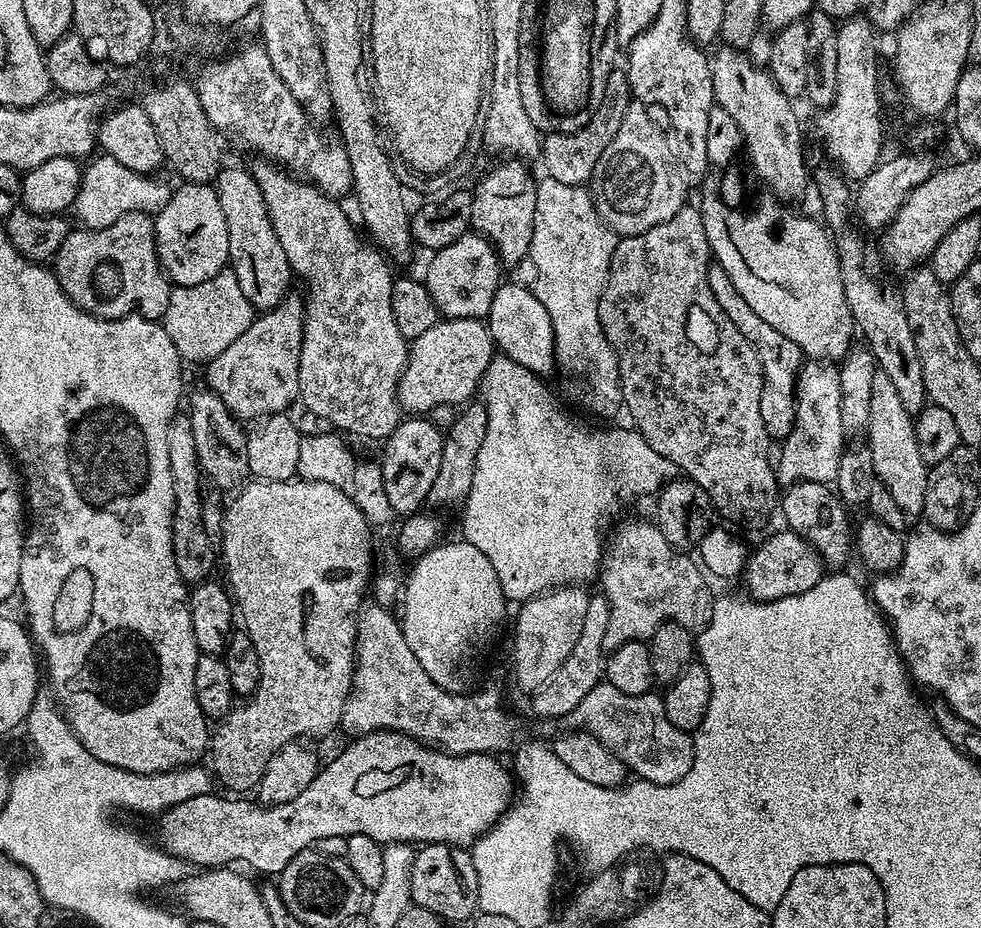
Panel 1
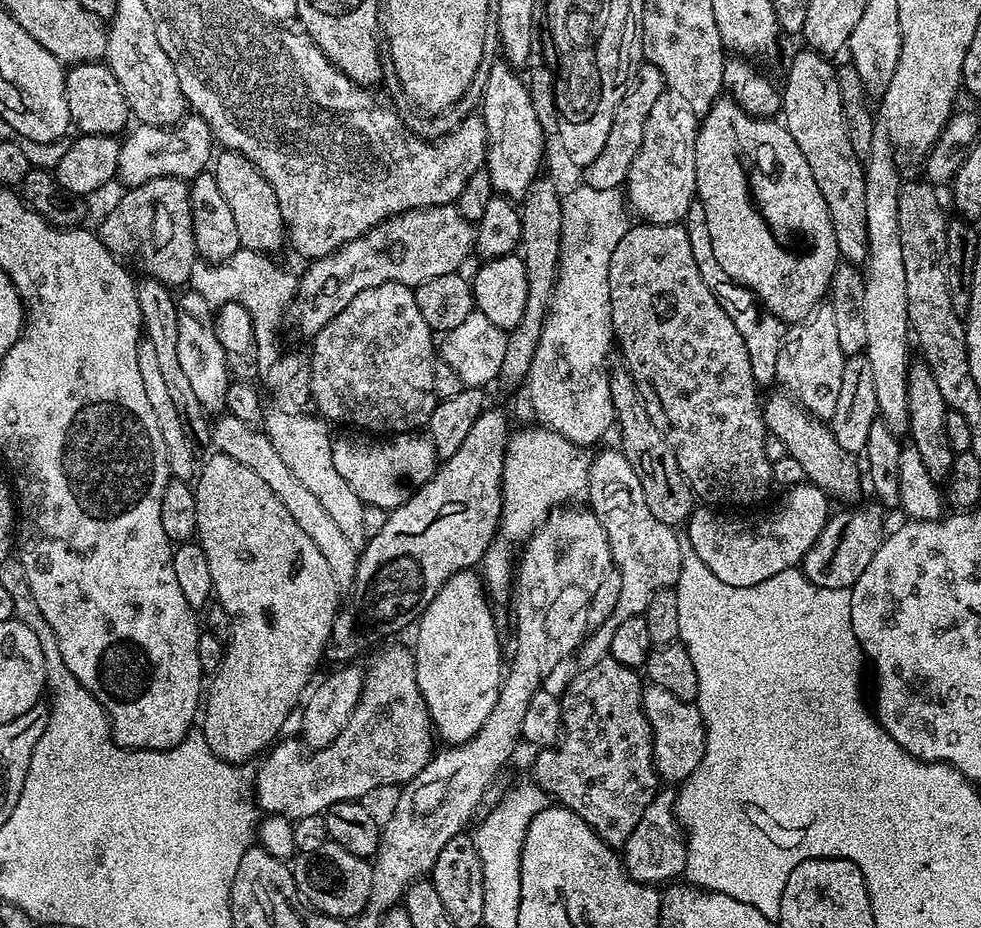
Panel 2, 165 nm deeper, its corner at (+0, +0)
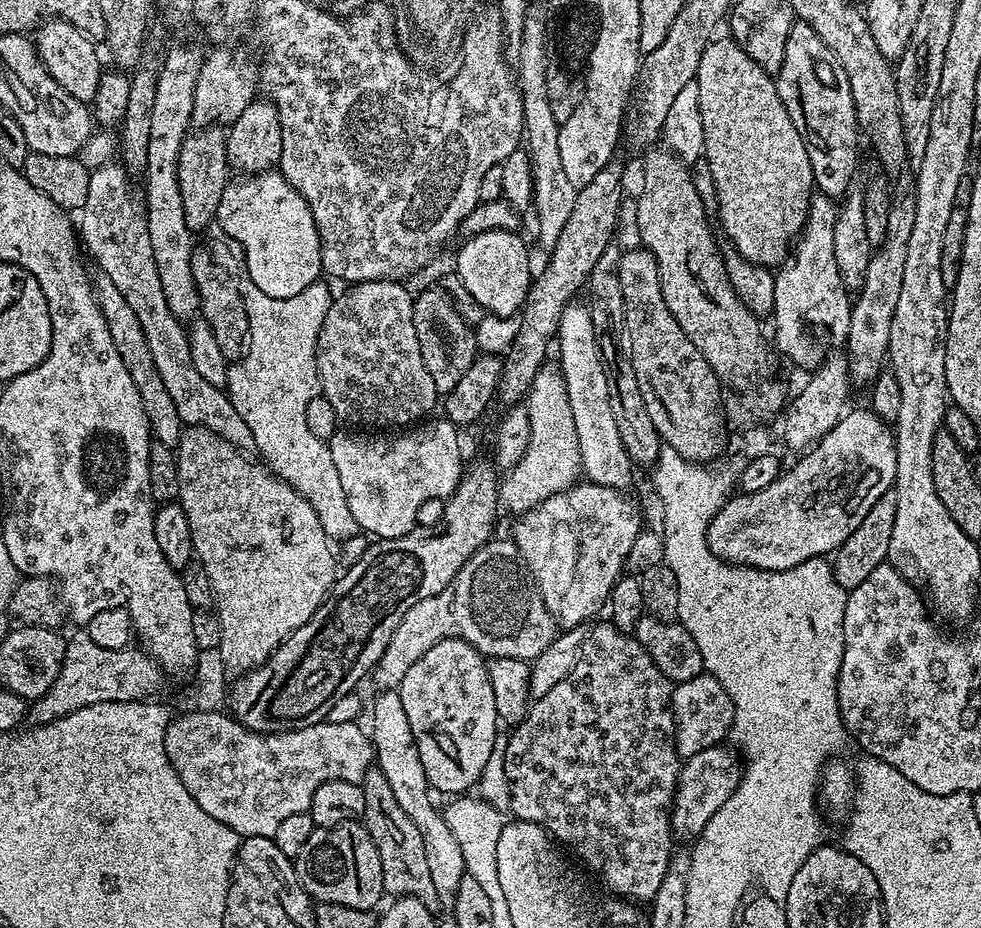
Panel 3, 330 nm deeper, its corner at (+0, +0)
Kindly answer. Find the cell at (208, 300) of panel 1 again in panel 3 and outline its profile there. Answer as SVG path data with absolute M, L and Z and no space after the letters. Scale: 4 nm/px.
M250 278L245 279L240 288L246 314L249 315L249 346L243 359L229 363L226 391L230 402L234 410L238 410L242 422L250 426L250 434L254 434L256 443L255 451L265 456L263 459L267 467L294 486L310 502L310 506L314 506L318 522L322 522L322 530L328 535L329 541L341 542L353 538L360 532L360 527L358 522L354 522L354 514L350 514L350 505L346 503L346 494L342 491L342 478L338 478L338 470L327 443L323 439L319 440L315 430L308 425L308 407L315 396L321 395L316 347L334 292L324 282L317 282L297 296L267 296Z

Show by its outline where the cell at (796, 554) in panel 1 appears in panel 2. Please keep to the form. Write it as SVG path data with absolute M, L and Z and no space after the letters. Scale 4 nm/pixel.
M871 502L864 512L840 512L824 523L822 534L810 550L806 550L802 561L802 571L814 586L819 588L852 589L854 582L862 578L862 570L870 566L874 554L878 554L878 546L882 546L886 535L884 528L885 509L879 503Z

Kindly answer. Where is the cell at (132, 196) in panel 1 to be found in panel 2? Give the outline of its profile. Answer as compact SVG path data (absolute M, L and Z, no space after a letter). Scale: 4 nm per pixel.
M185 115L183 121L175 126L137 123L135 127L120 140L116 171L119 183L124 183L124 186L128 188L136 188L142 182L150 182L154 178L167 176L191 182L199 172L209 167L213 159L214 137L210 126L201 116Z

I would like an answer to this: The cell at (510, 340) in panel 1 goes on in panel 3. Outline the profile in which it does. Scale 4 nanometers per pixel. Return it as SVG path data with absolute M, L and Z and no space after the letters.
M490 230L469 236L456 256L455 275L462 278L466 290L474 294L478 306L494 316L515 316L524 307L528 288L534 279L534 267L528 261L528 248L523 235L506 230Z

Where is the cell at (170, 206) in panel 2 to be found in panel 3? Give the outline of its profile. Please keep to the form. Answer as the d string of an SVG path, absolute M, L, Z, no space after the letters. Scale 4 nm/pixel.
M202 126L189 131L182 142L180 161L178 161L178 178L180 179L180 193L184 217L188 229L194 234L216 219L216 211L222 202L222 194L230 182L230 167L227 160L227 135L220 126Z

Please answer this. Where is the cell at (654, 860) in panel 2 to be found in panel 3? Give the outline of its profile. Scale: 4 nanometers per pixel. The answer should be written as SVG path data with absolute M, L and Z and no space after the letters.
M717 746L702 750L702 754L687 757L680 766L680 780L676 784L676 793L672 799L672 830L677 837L691 841L699 836L706 822L718 814L718 806L734 794L740 785L742 760L731 747Z

